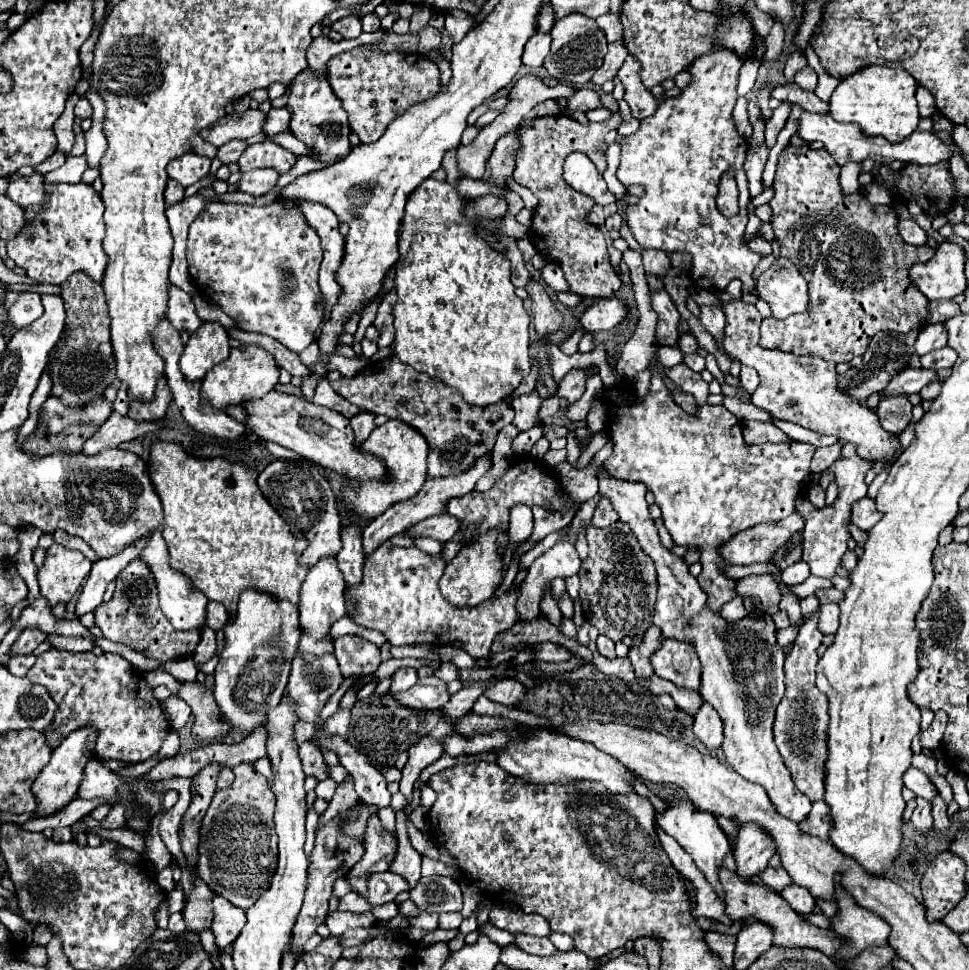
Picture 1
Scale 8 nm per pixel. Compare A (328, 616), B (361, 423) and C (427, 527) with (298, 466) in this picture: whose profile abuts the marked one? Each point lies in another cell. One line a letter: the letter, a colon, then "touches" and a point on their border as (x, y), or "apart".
A: touches (320, 559)
B: apart
C: apart

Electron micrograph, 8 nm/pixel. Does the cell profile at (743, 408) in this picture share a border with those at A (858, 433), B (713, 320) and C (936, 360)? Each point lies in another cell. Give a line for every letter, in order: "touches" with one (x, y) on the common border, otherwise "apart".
A: touches (761, 408)
B: apart
C: apart

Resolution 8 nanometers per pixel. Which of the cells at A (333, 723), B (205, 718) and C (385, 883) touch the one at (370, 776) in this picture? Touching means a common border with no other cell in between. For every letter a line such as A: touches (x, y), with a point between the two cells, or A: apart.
A: touches (332, 735)
B: apart
C: apart

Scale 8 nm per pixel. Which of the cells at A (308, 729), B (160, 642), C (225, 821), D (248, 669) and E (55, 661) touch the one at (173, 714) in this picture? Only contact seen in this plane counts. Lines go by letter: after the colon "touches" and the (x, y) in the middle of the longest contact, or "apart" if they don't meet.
A: apart
B: apart
C: apart
D: apart
E: touches (165, 715)

